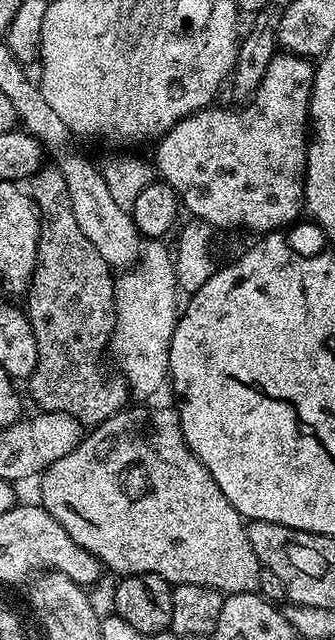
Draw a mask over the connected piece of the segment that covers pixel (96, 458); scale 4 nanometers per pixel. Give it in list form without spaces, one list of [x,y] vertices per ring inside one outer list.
[[[134,406],[124,408],[122,412],[110,416],[103,424],[94,425],[71,453],[45,469],[41,480],[43,480],[41,507],[50,516],[57,518],[57,522],[61,522],[61,526],[65,526],[65,534],[69,534],[69,538],[73,538],[73,542],[77,542],[77,546],[89,550],[89,554],[93,554],[100,560],[104,569],[111,571],[112,568],[113,571],[119,572],[120,577],[152,572],[165,578],[172,586],[192,584],[214,590],[216,593],[223,592],[222,594],[259,591],[258,578],[261,565],[253,546],[249,546],[247,524],[239,515],[238,510],[229,502],[229,498],[225,498],[225,494],[221,494],[221,486],[217,486],[217,482],[213,482],[213,474],[209,474],[209,470],[205,470],[205,466],[189,450],[183,437],[183,431],[179,428],[179,417],[172,409],[170,412],[167,408],[134,408]]]

